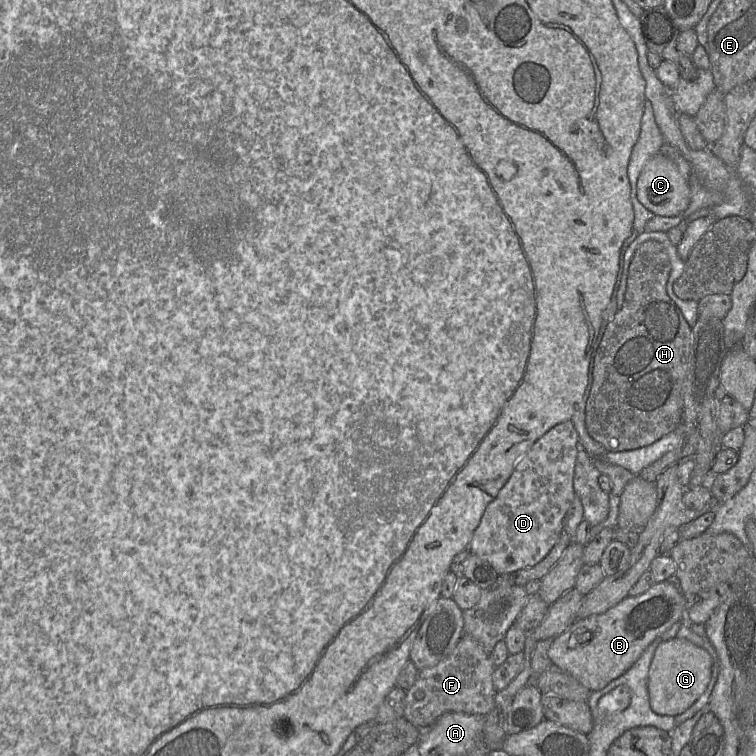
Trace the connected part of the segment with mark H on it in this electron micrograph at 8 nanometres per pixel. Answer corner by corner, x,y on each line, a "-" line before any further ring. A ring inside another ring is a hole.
654,240
644,241
638,246
638,248
636,249
636,251
630,261
628,269
623,268
623,259
622,259
621,288
620,288
619,292
623,292
623,290
624,290
623,303
617,309
612,320
608,323
601,340
598,341
597,344
595,344
595,350
593,351
593,361
592,361
592,385
591,385
590,395
587,399
586,408
585,408
585,427
586,427
588,434
590,435
591,438
593,438
595,441
600,443
607,451
622,452
622,451
629,451
629,450
634,450
634,449
639,449
639,448
642,448
645,446
649,446
649,445
653,444
654,442
656,442
657,440
664,437
665,435
675,431
677,429
678,425
681,423
681,416
682,416
682,410
683,410
683,384
686,379
686,376
688,373
688,368
689,368
689,361
690,361
690,354
691,354
691,347
692,347
692,328
690,327
690,325
686,321
680,308
675,304
675,302
667,294
666,285
667,285
667,281
670,276
670,272
671,272
671,264
670,264
668,254
666,252
665,248
659,242
654,241

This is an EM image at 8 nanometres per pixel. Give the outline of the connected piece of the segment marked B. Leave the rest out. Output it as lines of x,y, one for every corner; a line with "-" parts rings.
668,580
654,583
646,592
626,597
602,614
575,620
563,633
552,639
547,655
552,665
573,676
591,692
597,691
627,671
646,647
674,623
680,621
685,613
686,602
677,585

